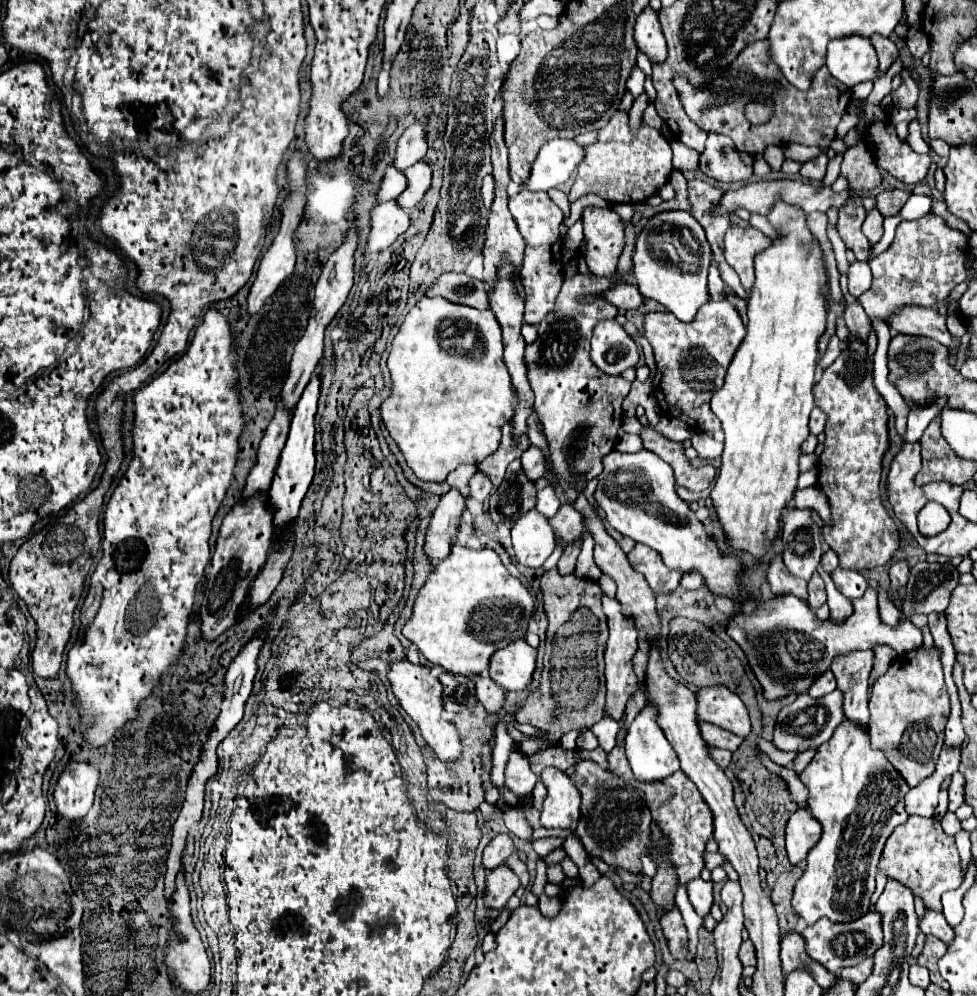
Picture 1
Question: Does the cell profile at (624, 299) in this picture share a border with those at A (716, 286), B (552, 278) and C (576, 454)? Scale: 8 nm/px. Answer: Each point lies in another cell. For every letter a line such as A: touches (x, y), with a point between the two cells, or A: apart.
A: apart
B: apart
C: touches (607, 299)

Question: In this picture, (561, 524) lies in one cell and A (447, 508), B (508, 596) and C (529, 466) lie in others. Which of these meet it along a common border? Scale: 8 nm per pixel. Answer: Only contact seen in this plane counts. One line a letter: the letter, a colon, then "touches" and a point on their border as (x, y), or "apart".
A: apart
B: apart
C: apart

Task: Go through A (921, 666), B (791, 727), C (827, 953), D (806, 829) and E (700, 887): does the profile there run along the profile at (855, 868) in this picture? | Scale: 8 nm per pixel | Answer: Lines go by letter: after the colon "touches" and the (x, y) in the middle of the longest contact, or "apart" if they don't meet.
A: touches (887, 758)
B: touches (831, 735)
C: touches (836, 921)
D: touches (821, 830)
E: apart

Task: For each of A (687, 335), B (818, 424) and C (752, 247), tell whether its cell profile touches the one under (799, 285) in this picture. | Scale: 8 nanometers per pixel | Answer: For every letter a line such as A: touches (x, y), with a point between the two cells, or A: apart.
A: touches (723, 383)
B: touches (808, 420)
C: touches (753, 264)

